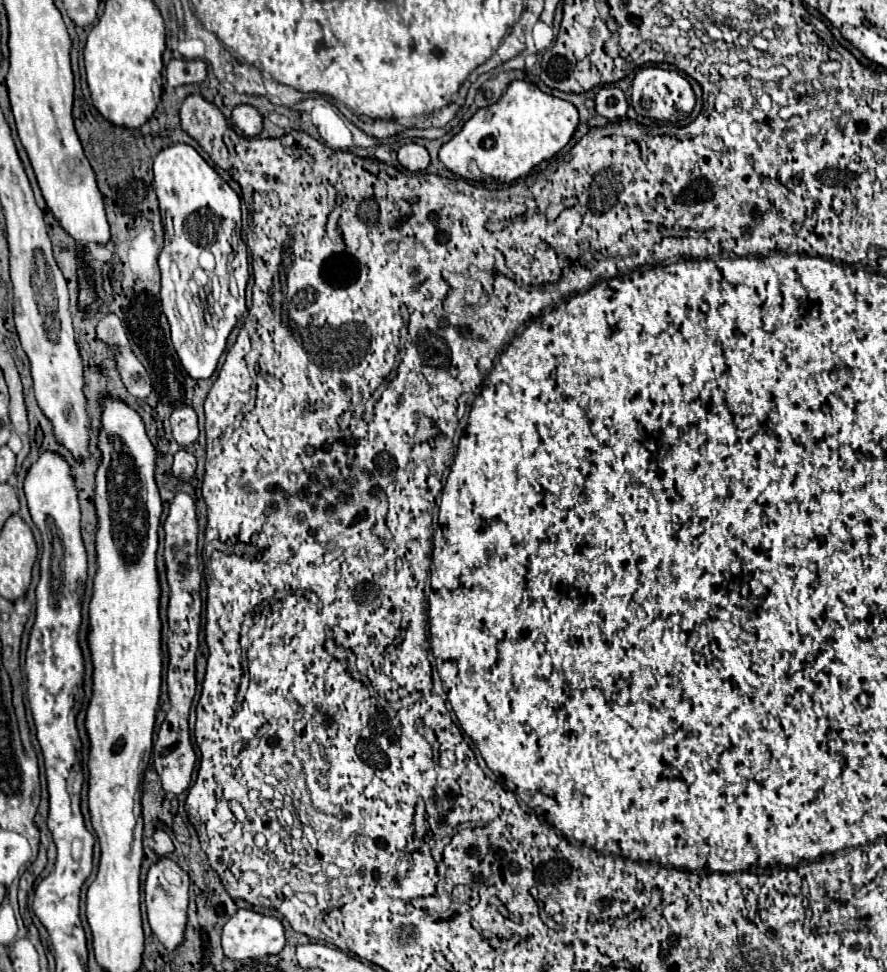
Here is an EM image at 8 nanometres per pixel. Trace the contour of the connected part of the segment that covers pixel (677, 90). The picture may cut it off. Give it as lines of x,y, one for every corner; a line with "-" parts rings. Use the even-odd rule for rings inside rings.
655,66
643,68
635,74
631,84
631,106
635,112
643,118
651,120
667,120
667,122
679,122
685,120
693,108
695,108
695,92
691,84
677,72
677,70
661,70

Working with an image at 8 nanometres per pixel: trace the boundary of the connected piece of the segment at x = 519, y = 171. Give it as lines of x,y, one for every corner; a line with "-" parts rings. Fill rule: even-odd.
515,80
509,84
501,100
481,108
471,116
461,132
439,150
439,160
457,176
479,180
473,170
501,182
513,182
525,176
533,166
557,154
573,136
579,124
577,108
557,96
541,92
535,84

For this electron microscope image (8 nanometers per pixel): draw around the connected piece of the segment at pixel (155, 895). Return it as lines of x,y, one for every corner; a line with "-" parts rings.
161,858
149,868
145,882
145,904
149,914
149,924
153,934
165,946
165,950
179,950
185,942
187,928
187,906
189,906
189,876
169,858

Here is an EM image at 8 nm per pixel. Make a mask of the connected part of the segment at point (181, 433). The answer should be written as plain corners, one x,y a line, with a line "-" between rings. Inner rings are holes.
181,406
177,410
173,410
171,418
171,430
173,430
173,438
179,446
187,448
191,446
197,436
199,436
199,428
197,428
197,414
191,406

